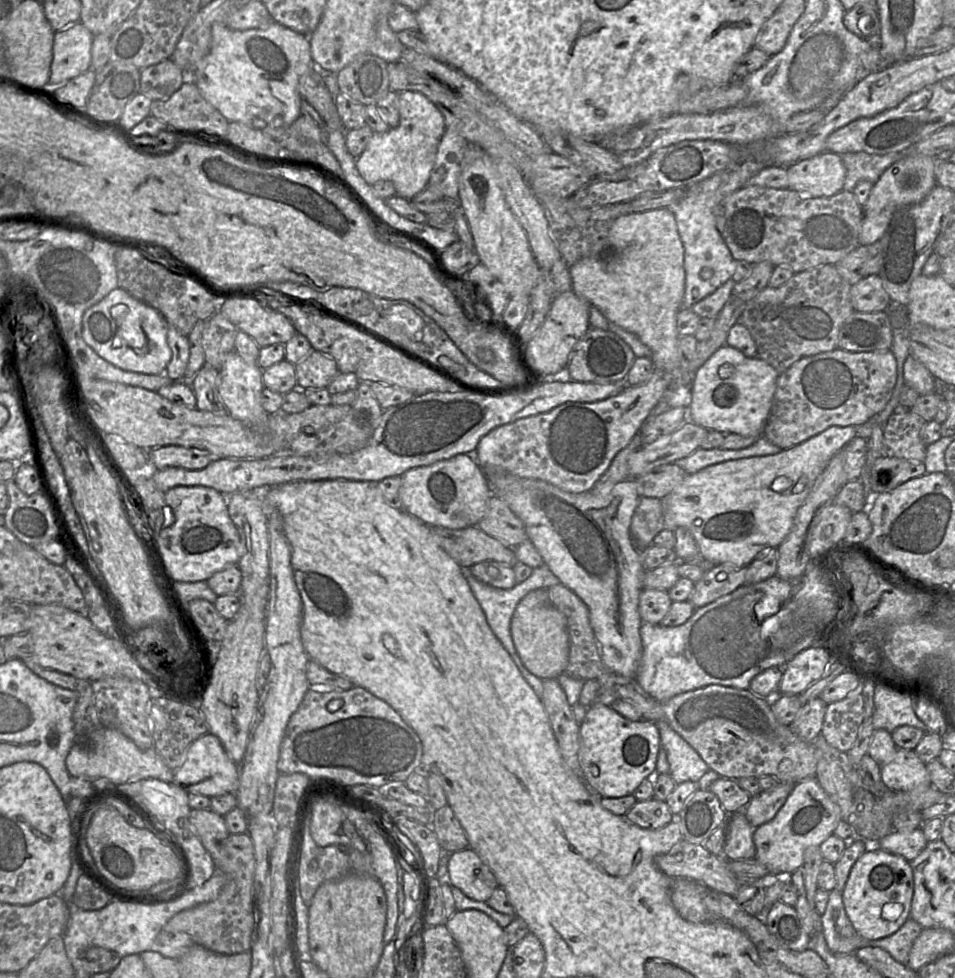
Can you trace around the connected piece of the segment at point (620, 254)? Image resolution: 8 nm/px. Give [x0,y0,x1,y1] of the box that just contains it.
[540,196,691,416]

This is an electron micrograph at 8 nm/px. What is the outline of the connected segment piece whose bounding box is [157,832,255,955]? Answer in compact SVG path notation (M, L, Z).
M230 834L225 840L225 865L221 871L227 874L227 883L216 899L183 910L172 917L157 936L157 942L165 934L187 933L195 944L212 952L232 955L250 951L252 947L253 878L255 871L254 845L249 834Z

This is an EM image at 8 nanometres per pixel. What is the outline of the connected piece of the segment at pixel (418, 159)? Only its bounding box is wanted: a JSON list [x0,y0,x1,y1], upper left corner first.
[356,91,446,200]

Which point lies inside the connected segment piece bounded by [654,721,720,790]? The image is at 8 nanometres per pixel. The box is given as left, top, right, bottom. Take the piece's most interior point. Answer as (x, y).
(676, 757)

